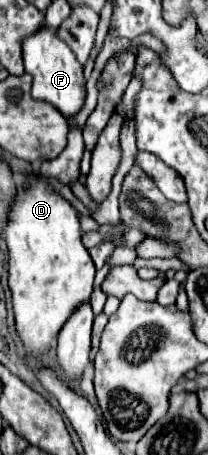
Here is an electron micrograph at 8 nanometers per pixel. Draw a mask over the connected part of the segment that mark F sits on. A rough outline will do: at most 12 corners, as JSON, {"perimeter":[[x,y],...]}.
{"perimeter":[[48,28],[24,38],[32,96],[66,118],[86,100],[82,66]]}

